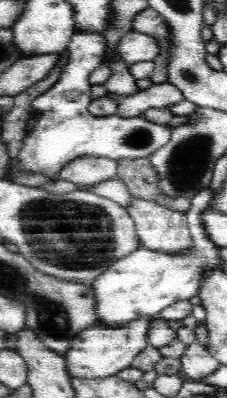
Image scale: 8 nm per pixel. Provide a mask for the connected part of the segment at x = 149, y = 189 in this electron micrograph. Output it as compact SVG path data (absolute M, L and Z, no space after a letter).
M148 157L117 160L117 177L126 183L131 196L143 197L180 212L186 212L191 207L190 199L169 197L162 193Z

